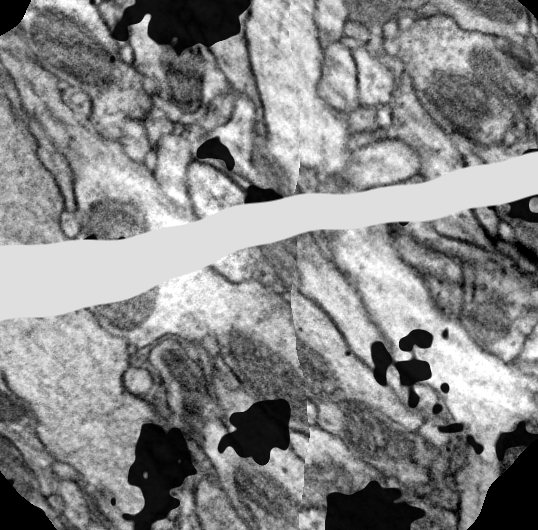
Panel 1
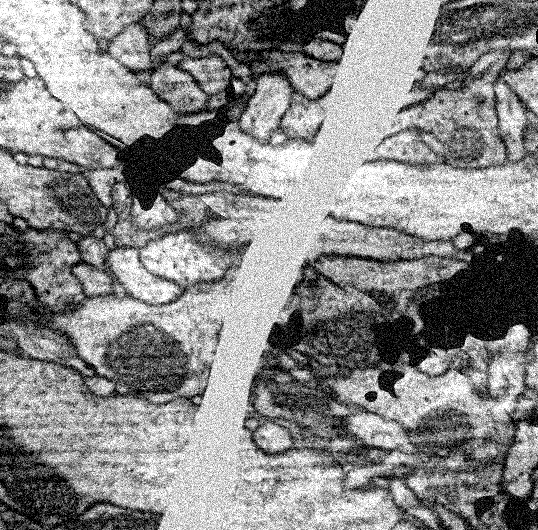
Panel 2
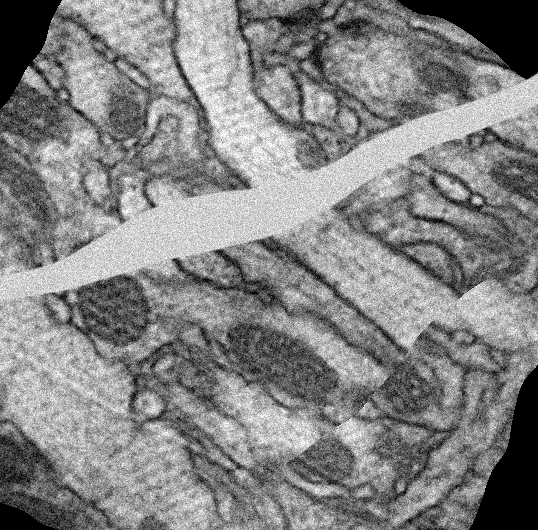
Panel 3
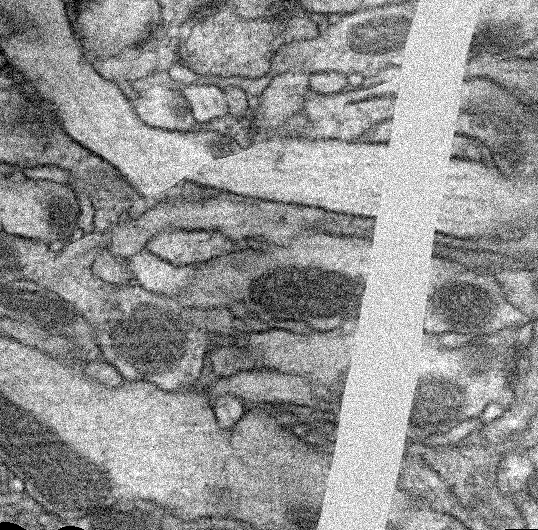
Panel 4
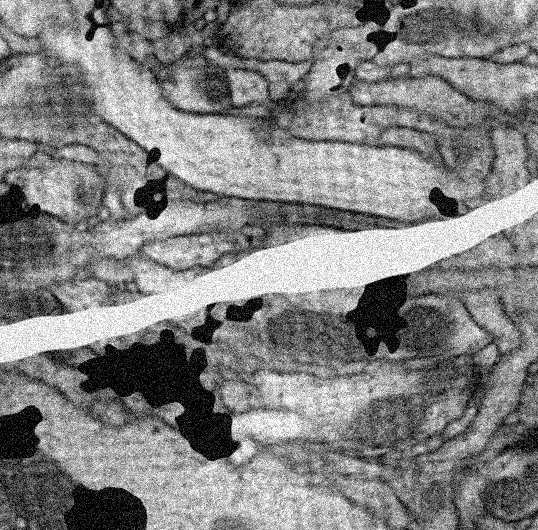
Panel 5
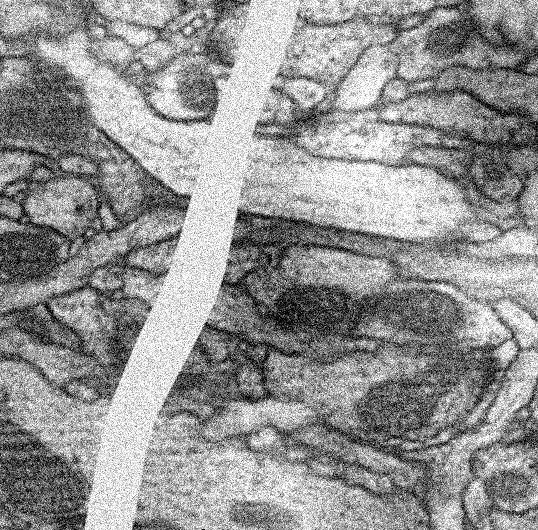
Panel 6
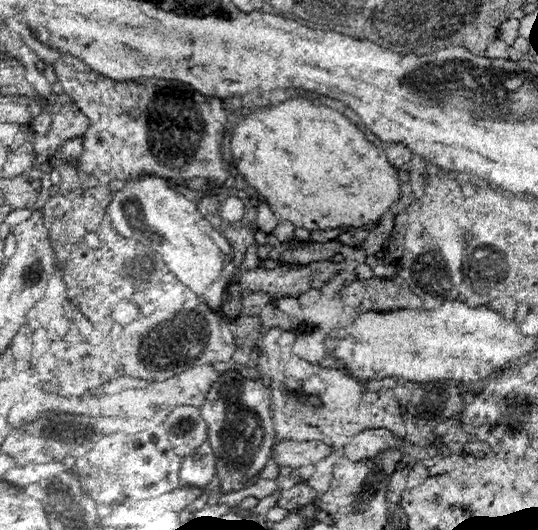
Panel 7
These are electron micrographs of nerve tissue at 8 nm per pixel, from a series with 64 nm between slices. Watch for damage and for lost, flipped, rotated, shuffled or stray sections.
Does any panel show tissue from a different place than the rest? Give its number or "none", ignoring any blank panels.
7

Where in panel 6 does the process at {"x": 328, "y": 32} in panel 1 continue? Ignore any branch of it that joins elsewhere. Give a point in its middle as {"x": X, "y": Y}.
{"x": 115, "y": 51}

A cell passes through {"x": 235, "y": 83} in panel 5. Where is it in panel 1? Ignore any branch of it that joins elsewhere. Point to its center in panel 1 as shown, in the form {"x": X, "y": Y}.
{"x": 376, "y": 83}

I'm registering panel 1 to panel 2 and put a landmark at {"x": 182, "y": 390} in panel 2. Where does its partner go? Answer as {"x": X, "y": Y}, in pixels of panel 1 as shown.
{"x": 128, "y": 335}

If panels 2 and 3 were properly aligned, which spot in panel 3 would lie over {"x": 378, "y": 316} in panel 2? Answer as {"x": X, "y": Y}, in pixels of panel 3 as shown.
{"x": 307, "y": 358}

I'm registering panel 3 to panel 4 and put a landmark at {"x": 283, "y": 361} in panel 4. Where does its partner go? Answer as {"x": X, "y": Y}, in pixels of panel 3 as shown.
{"x": 225, "y": 402}

